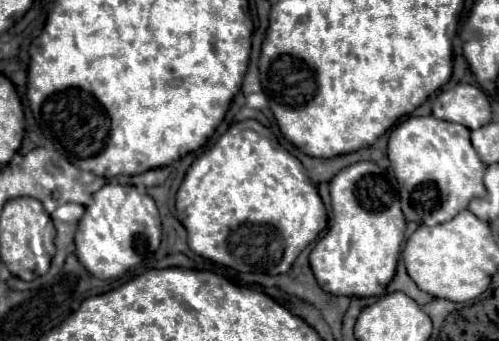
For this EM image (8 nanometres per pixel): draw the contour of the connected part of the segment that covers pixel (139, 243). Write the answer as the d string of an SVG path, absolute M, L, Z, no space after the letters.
M117 183L103 185L93 195L93 203L85 209L85 215L81 217L79 227L75 231L75 247L77 247L75 255L79 263L97 279L113 279L123 275L127 269L141 263L149 253L155 253L159 249L159 243L161 243L161 217L157 205L147 193L139 191L133 185L117 185Z

